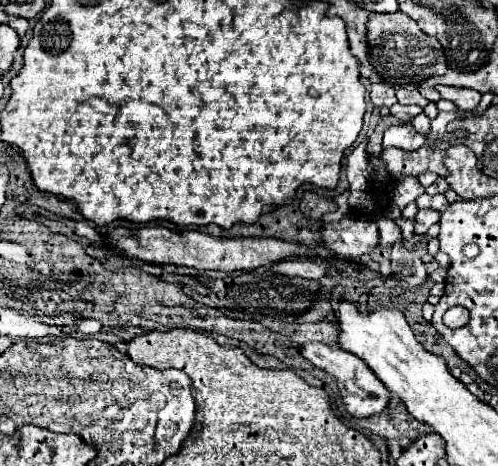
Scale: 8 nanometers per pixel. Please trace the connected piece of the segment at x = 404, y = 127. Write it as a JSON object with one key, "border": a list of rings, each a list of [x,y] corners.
{"border":[[[410,122],[394,124],[388,130],[390,132],[384,134],[384,146],[404,146],[408,142],[424,142],[424,136],[418,134]]]}

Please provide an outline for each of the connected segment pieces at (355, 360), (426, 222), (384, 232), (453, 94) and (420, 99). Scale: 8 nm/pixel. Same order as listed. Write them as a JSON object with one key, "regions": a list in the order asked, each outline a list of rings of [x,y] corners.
{"regions":[[[[320,342],[304,344],[300,352],[302,352],[302,356],[304,356],[306,360],[310,360],[316,368],[322,368],[324,372],[328,372],[330,376],[336,378],[336,384],[338,384],[342,402],[344,402],[346,410],[348,410],[354,418],[370,418],[370,416],[382,414],[382,412],[390,406],[390,402],[392,402],[390,392],[388,392],[386,386],[374,376],[374,372],[370,370],[370,366],[368,366],[362,358],[358,358],[358,356],[354,356],[354,354],[342,350],[342,348],[330,348],[330,346],[320,344]]],[[[418,210],[416,214],[416,234],[426,234],[428,228],[440,220],[440,212],[438,210]]],[[[382,216],[378,220],[378,230],[380,230],[380,246],[394,246],[394,242],[398,242],[402,238],[402,232],[396,224],[396,220],[388,218],[388,216]]],[[[442,86],[438,88],[440,96],[446,100],[452,100],[460,110],[474,110],[480,104],[480,94],[470,88],[454,88],[454,86]]],[[[396,88],[396,98],[400,104],[418,104],[420,108],[428,104],[428,100],[416,88]]]]}

